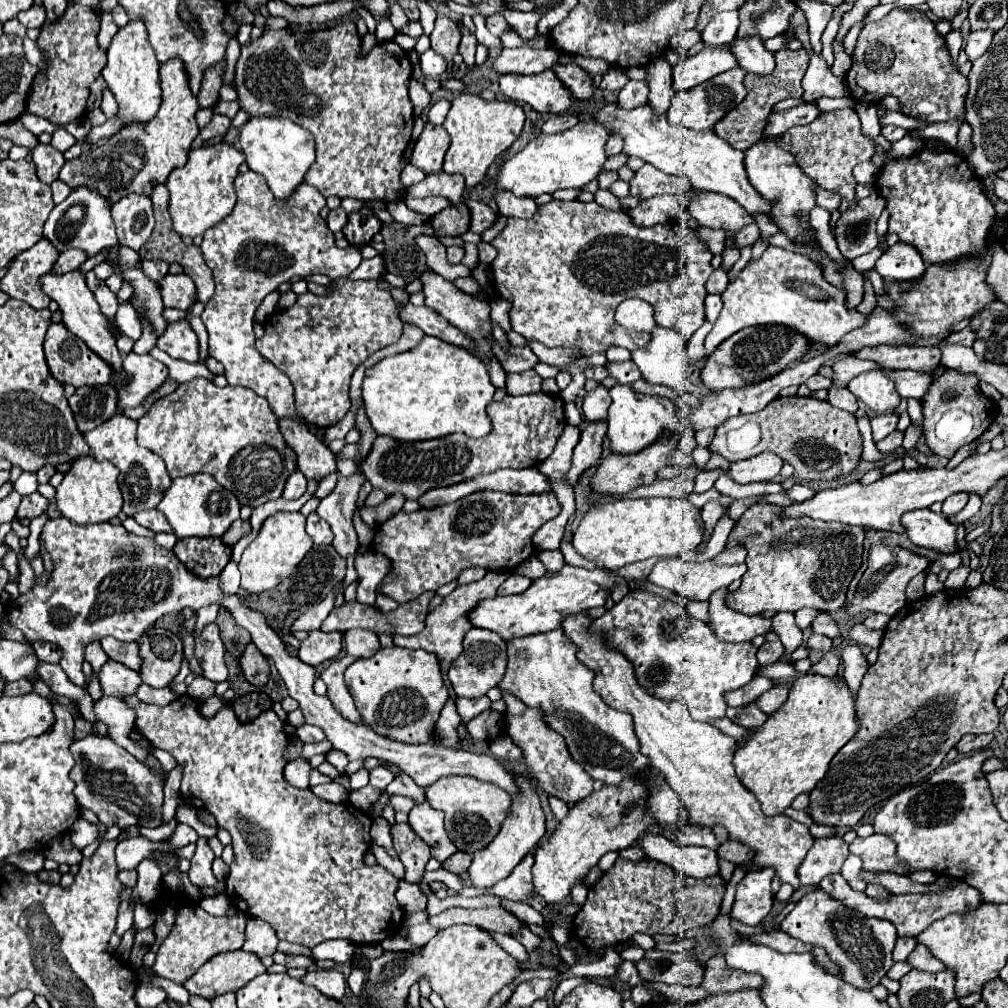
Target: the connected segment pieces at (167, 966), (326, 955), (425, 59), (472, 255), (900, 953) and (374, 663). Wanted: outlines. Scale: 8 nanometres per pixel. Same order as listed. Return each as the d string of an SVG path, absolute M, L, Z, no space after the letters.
M178 907L176 923L174 923L170 935L162 941L162 947L156 953L156 960L152 969L160 977L172 979L174 983L184 983L184 979L194 975L214 955L224 953L224 951L242 949L244 929L246 929L246 917L244 915L214 917L214 915L208 915L206 911L202 911L200 907L196 907L196 909Z
M326 941L312 949L314 959L332 959L334 963L346 963L352 959L356 945L348 941Z
M428 49L426 53L420 55L420 67L426 75L440 75L446 71L448 63L442 55L438 55L434 49Z
M465 243L463 246L465 254L461 261L463 265L470 270L474 269L479 264L479 256L477 246L473 243Z
M898 937L896 947L894 947L894 951L892 951L892 959L894 959L894 961L906 961L908 955L914 951L916 943L918 943L918 941L912 939L912 937Z
M378 649L372 659L356 659L344 673L356 709L366 727L400 743L428 743L432 729L448 701L438 657L424 649Z

